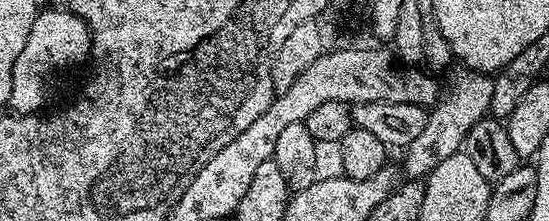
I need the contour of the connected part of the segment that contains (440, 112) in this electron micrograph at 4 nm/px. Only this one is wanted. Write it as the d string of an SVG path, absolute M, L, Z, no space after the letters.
M455 65L446 72L445 78L445 90L439 102L430 108L425 129L421 129L417 141L405 148L406 174L412 179L423 179L434 167L441 165L441 161L446 161L453 157L453 153L461 151L469 129L473 129L473 125L477 125L477 121L481 121L491 109L493 78L490 74Z

